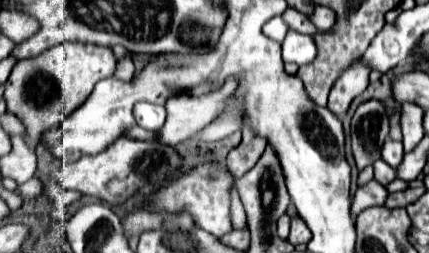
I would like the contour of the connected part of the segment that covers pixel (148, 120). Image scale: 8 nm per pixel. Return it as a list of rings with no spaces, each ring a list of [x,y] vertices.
[[[136,103],[134,107],[134,119],[140,127],[148,131],[158,131],[166,121],[166,109],[162,105],[152,103]]]

